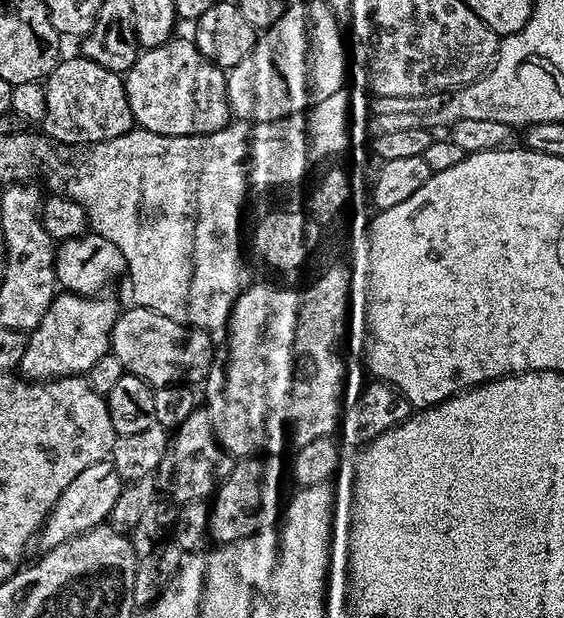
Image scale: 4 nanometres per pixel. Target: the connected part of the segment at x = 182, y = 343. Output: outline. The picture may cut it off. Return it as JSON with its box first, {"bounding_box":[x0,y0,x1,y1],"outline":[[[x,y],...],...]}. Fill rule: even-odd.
{"bounding_box":[109,306,214,387],"outline":[[[130,306],[118,315],[112,327],[109,340],[111,355],[122,363],[129,375],[142,378],[152,387],[174,384],[195,384],[203,381],[214,363],[211,336],[205,329],[192,329],[182,323],[174,322],[165,315],[158,314],[146,307]]]}

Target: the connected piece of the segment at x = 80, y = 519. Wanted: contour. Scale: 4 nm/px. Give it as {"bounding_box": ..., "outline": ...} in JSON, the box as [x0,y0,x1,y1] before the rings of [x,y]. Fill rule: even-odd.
{"bounding_box":[38,459,122,550],"outline":[[[111,459],[94,462],[94,466],[86,466],[66,490],[54,502],[50,514],[44,520],[38,533],[38,544],[40,540],[41,549],[47,550],[82,534],[86,530],[96,528],[107,521],[110,510],[114,510],[114,502],[118,502],[118,494],[122,487],[122,481],[117,474]]]}

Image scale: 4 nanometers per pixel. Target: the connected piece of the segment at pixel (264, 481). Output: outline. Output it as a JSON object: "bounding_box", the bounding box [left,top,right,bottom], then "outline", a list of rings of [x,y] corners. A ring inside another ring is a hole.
{"bounding_box":[208,454,288,544],"outline":[[[262,454],[237,461],[230,475],[219,485],[208,517],[209,539],[216,544],[232,544],[256,532],[271,529],[282,514],[282,484],[288,480],[288,468],[280,456]]]}

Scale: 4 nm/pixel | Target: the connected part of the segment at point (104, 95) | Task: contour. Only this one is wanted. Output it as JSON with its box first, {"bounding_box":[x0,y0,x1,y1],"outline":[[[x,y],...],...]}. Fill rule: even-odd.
{"bounding_box":[40,54,135,148],"outline":[[[83,54],[63,57],[45,77],[46,112],[40,121],[43,135],[53,143],[81,148],[132,131],[135,120],[125,94],[123,77],[90,62]]]}

